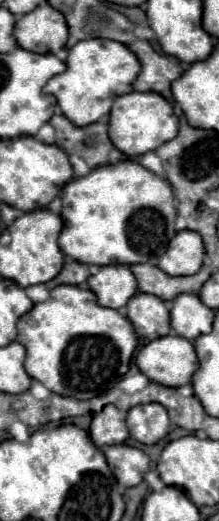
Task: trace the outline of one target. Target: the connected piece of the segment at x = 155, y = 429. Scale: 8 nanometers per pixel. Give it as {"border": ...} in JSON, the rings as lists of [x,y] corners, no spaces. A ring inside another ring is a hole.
{"border":[[[139,404],[129,410],[127,426],[137,442],[157,444],[167,436],[171,422],[161,404]]]}

